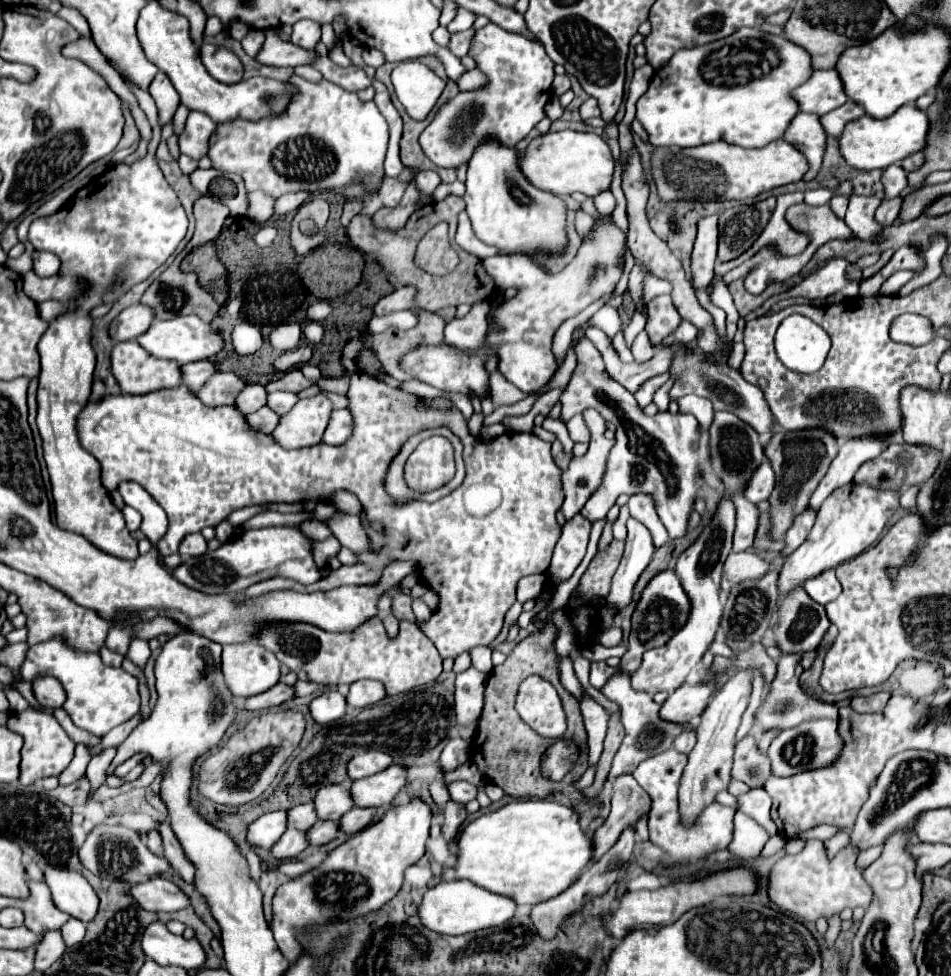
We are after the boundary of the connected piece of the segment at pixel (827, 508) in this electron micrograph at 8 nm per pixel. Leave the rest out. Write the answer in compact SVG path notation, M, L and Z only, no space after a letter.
M852 482L836 488L820 506L816 524L812 526L806 542L798 550L794 550L784 562L778 580L782 596L790 592L790 588L804 584L804 580L808 580L810 576L818 576L818 572L824 572L826 568L836 568L838 564L858 556L868 546L872 546L880 538L886 522L892 518L898 506L900 490L874 488L866 482L862 484Z

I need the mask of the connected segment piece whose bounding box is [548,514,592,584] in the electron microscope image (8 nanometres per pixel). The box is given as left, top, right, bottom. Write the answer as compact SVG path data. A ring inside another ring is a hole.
M580 514L564 524L562 536L554 548L554 554L552 554L548 578L558 580L558 584L570 580L570 576L580 566L580 562L586 554L590 528L592 528L590 520L586 520Z

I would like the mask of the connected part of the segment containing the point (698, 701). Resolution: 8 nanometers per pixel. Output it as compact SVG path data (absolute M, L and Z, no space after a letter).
M684 684L666 698L666 702L660 708L660 718L674 724L686 724L690 722L690 718L700 716L710 694L712 688L708 684L696 684L696 686Z

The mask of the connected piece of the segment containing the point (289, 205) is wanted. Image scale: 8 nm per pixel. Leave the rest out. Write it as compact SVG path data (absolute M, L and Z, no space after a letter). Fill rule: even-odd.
M290 192L290 194L284 194L284 196L280 196L280 198L276 200L276 204L274 204L274 214L276 214L276 216L288 214L288 212L296 210L300 204L304 204L308 198L310 198L308 192L296 192L296 194Z

